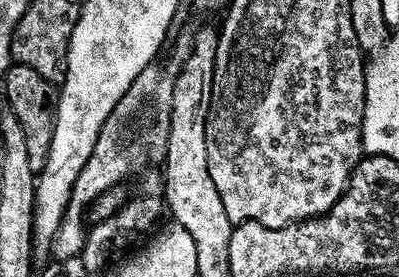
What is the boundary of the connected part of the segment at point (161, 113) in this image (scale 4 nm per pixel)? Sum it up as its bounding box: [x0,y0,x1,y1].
[52,63,174,258]

